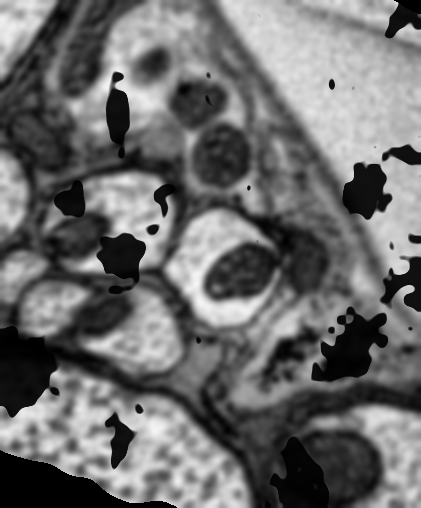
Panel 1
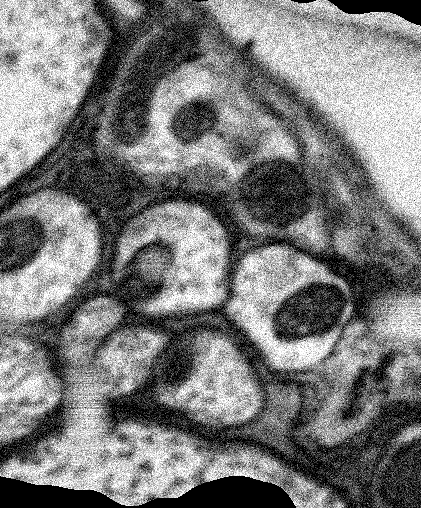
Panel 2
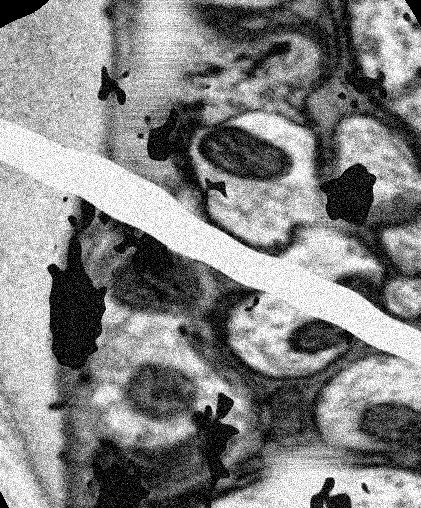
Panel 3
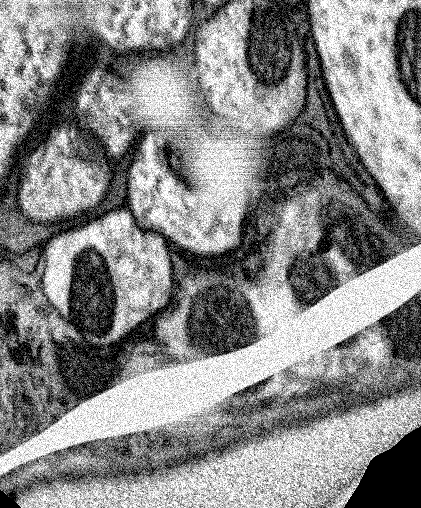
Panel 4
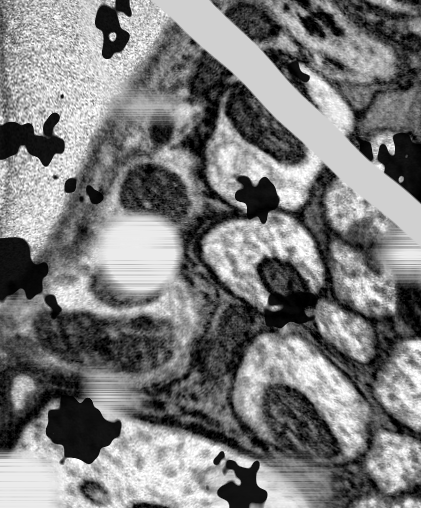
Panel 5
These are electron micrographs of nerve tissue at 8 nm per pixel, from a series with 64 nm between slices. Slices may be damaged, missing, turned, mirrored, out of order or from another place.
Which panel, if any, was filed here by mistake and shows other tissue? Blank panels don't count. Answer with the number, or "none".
none

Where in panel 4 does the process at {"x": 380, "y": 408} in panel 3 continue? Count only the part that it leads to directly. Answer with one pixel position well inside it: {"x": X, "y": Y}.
{"x": 247, "y": 60}

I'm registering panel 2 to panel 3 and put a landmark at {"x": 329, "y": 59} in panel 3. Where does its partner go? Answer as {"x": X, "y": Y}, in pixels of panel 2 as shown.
{"x": 309, "y": 441}

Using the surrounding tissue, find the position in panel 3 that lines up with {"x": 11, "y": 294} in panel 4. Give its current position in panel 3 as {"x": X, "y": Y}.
{"x": 265, "y": 78}

